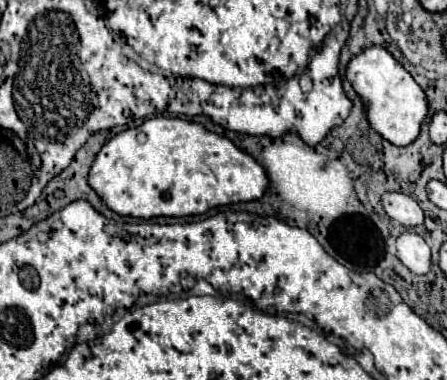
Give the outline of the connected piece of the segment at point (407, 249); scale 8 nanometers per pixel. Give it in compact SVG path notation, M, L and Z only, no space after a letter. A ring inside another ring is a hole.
M404 231L396 239L396 249L398 249L398 259L416 275L424 275L430 271L430 247L426 241L416 235Z

